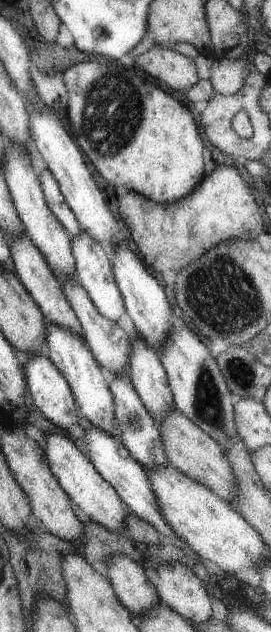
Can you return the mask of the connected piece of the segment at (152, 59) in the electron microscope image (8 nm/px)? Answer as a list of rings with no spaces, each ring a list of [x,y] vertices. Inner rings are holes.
[[[155,43],[141,55],[135,56],[135,65],[164,87],[175,91],[185,91],[198,80],[194,61]]]

